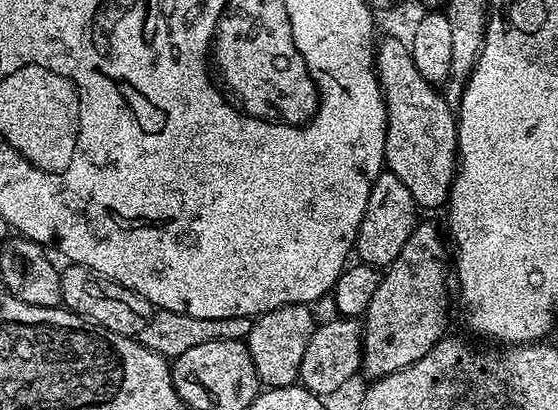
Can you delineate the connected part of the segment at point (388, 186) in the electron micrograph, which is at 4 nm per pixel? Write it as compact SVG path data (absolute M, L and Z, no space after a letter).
M382 171L371 187L371 195L367 195L367 211L363 211L363 223L359 223L357 232L356 260L374 267L388 267L395 255L403 251L403 243L407 243L418 223L419 210L411 192L393 173Z

